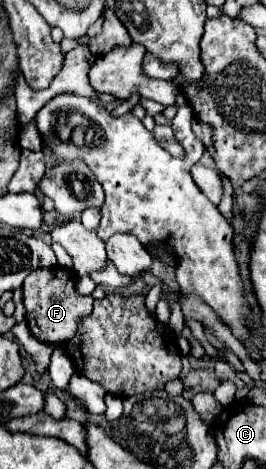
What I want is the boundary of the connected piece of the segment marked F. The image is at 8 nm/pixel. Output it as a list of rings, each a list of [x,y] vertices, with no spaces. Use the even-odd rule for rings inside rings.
[[[37,269],[31,271],[23,283],[23,303],[27,309],[27,325],[31,333],[43,343],[63,343],[75,337],[77,319],[83,319],[91,313],[93,297],[79,297],[75,293],[75,273],[67,269]]]

